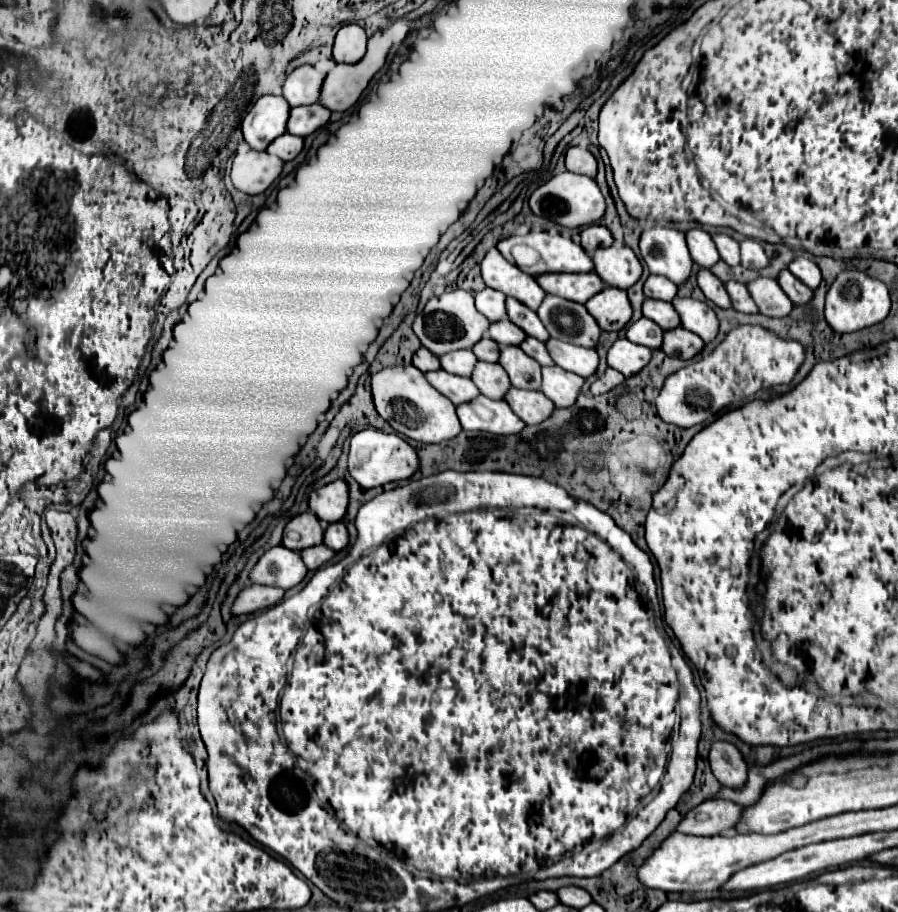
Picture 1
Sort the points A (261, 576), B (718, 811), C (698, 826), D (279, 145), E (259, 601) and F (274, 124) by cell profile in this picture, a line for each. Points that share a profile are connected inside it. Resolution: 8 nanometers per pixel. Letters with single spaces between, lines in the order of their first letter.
A
B C
D
E
F

